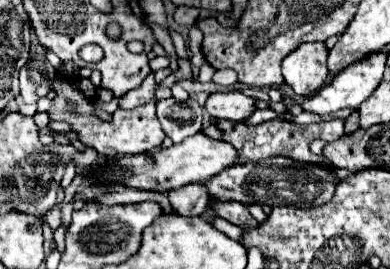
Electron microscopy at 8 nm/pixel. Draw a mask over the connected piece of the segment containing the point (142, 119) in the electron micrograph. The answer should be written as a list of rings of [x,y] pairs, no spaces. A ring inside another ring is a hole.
[[[57,74],[52,82],[52,91],[54,91],[54,99],[52,99],[52,107],[50,107],[50,119],[52,121],[66,121],[74,133],[78,133],[78,139],[84,145],[94,147],[100,155],[112,157],[112,155],[134,155],[134,153],[144,153],[148,149],[160,147],[164,141],[164,131],[160,129],[160,123],[156,119],[156,101],[150,101],[146,105],[140,105],[136,109],[116,109],[116,113],[112,115],[112,123],[102,121],[100,117],[96,117],[92,111],[97,108],[94,99],[86,97],[78,87],[71,87],[71,82],[62,82],[63,76]],[[66,99],[74,101],[78,105],[78,111],[74,115],[70,115],[66,111]]]

